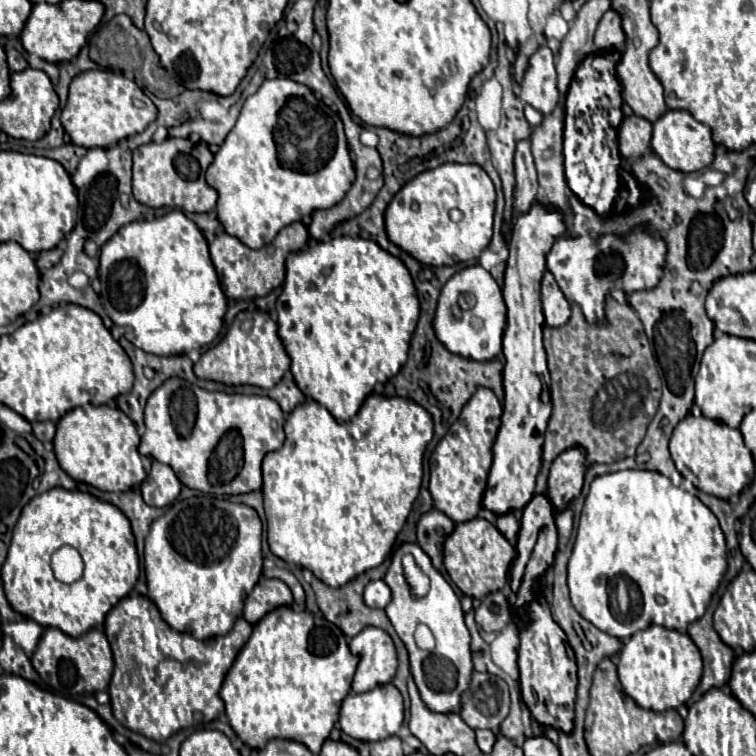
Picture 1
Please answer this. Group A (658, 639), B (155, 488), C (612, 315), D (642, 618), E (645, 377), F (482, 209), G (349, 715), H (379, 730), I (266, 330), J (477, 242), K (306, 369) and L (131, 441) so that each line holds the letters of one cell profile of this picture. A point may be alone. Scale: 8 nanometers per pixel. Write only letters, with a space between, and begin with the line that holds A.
A
B
C E
D
F J
G H
I
K
L

